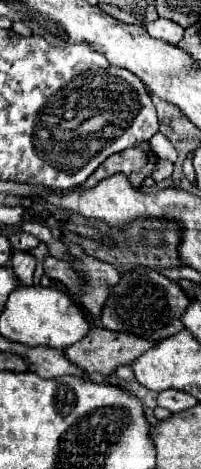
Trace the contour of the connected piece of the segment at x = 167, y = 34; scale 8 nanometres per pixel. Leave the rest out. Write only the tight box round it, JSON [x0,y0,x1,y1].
[146,17,184,45]

